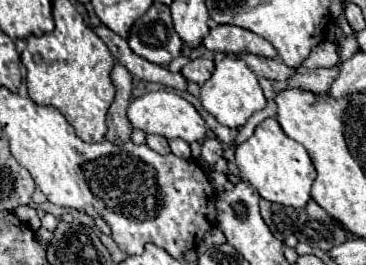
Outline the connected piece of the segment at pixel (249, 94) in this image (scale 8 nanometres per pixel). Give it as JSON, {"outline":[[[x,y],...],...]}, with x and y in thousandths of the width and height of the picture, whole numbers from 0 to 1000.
{"outline":[[[607,211],[590,234],[590,257],[579,287],[552,317],[546,340],[552,400],[607,468],[623,483],[656,483],[672,468],[672,453],[727,400],[727,370],[716,355],[716,332],[699,302],[699,279],[672,249],[667,226],[650,226],[639,211]]]}

